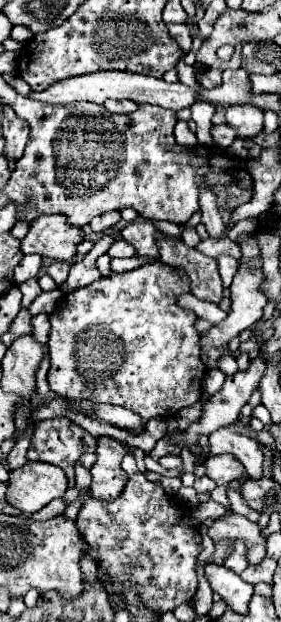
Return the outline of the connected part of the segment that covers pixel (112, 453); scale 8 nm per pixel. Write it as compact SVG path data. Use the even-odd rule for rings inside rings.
M112 436L96 438L96 464L90 468L92 474L92 496L100 500L116 498L126 484L126 474L120 462L126 454L126 446Z

